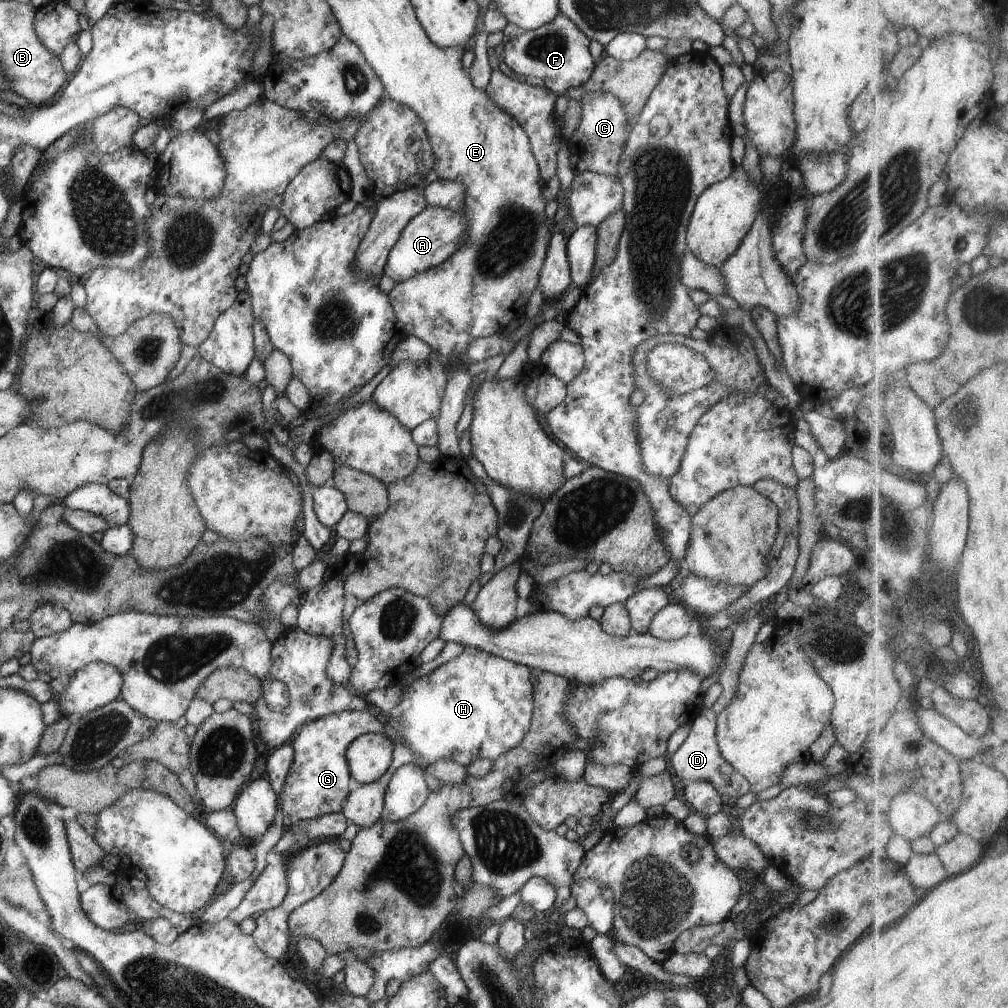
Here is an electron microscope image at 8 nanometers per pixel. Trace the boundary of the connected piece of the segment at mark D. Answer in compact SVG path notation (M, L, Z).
M702 708L690 723L690 732L683 744L672 754L670 766L674 774L687 781L706 781L712 784L722 798L738 798L751 791L750 783L720 754L716 740L717 714Z

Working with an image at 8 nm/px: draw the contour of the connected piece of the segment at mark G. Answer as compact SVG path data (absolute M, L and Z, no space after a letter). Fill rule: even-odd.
M366 709L329 714L300 727L292 742L294 758L280 796L280 808L286 820L296 817L298 821L308 821L326 813L342 812L351 793L346 751L355 738L366 733L384 733L396 741L392 731Z

